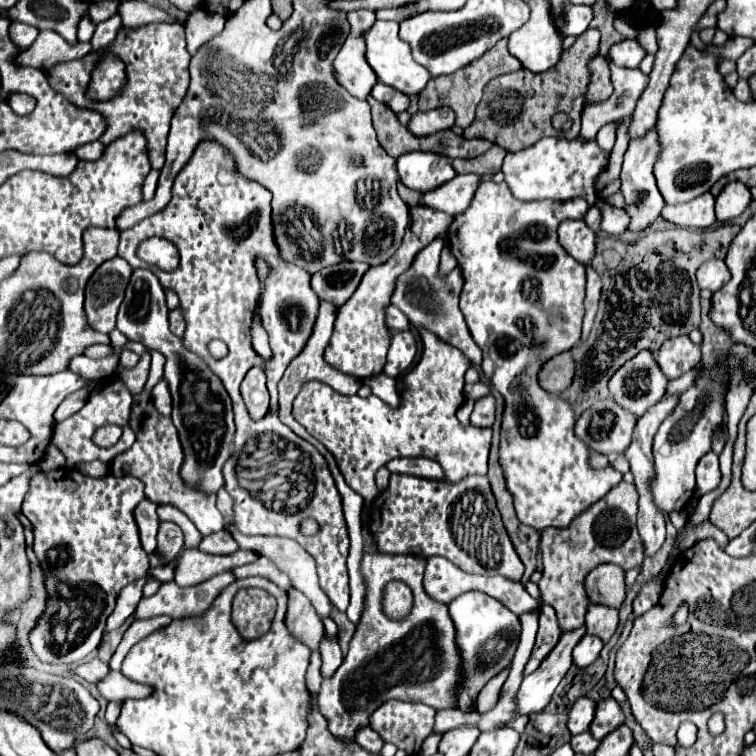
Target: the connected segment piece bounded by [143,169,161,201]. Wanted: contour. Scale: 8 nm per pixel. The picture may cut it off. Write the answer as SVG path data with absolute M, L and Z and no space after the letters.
M153 169L149 175L147 175L147 179L145 179L145 185L143 185L143 197L145 197L145 201L149 201L151 197L153 197L153 193L155 193L155 187L157 187L157 179L159 179L159 169Z

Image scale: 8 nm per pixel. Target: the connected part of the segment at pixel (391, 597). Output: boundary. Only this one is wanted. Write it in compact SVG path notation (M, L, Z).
M401 581L389 582L383 592L382 604L388 617L394 620L405 618L413 606L411 589Z

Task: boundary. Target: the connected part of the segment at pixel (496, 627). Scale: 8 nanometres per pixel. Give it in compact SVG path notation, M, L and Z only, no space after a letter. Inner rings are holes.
M467 591L453 599L449 603L451 617L455 619L457 635L459 635L459 647L463 647L463 667L467 667L467 675L463 681L463 691L459 691L459 703L457 707L461 711L473 711L479 689L495 677L499 671L507 667L507 663L513 659L513 653L517 649L521 623L515 613L511 613L503 603L499 603L495 597L485 595L481 591ZM505 633L507 639L493 639L497 635Z

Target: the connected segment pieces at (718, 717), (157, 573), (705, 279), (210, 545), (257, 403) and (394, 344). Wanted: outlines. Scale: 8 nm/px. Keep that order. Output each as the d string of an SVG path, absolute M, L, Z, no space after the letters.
M715 713L708 721L708 729L713 736L721 734L725 729L724 716L721 713Z
M175 559L171 561L171 563L167 563L167 565L159 565L159 567L153 567L151 571L149 571L149 575L153 575L153 577L157 577L159 581L171 581L173 579L173 575L175 575Z
M711 259L711 261L703 263L697 271L697 283L701 289L709 289L715 293L727 281L729 281L729 269L727 269L725 261L721 261L721 259Z
M223 529L223 531L215 533L215 535L203 537L198 548L205 551L205 553L211 553L211 555L229 555L229 553L237 551L237 543L231 537L231 533L227 529Z
M253 367L245 375L245 379L241 383L241 395L249 409L251 419L261 419L267 413L269 395L267 395L267 387L265 387L265 373L261 367Z
M395 331L391 335L391 347L387 353L387 363L385 363L383 373L393 375L393 377L403 375L411 367L415 353L417 353L417 347L415 347L413 333L411 331Z

